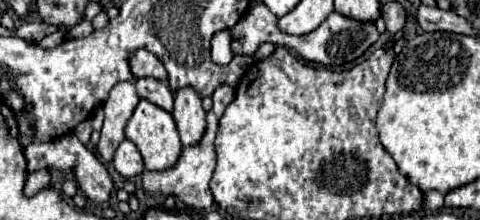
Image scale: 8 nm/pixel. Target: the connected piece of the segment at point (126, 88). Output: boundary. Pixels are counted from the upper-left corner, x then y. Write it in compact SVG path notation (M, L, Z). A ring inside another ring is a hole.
M119 82L113 86L109 98L103 104L105 122L97 144L97 152L103 164L113 160L117 146L125 140L125 124L137 104L139 104L139 96L135 92L133 82Z

